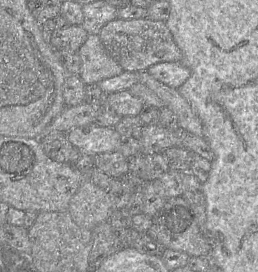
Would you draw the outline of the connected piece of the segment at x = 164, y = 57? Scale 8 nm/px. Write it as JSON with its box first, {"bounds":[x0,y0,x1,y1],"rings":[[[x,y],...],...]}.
{"bounds":[99,18,182,72],"rings":[[[146,18],[120,19],[108,22],[100,31],[99,37],[112,58],[124,71],[142,72],[161,62],[182,62],[182,52],[164,21]]]}

